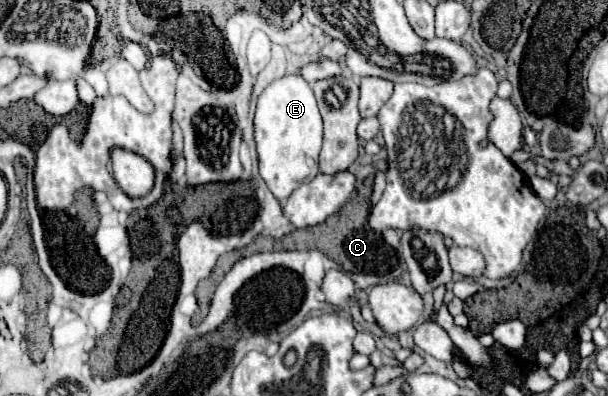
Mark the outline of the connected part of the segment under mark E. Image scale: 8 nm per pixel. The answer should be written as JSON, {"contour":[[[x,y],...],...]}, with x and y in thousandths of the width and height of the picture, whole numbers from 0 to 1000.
{"contour":[[[469,189],[429,235],[419,285],[426,437],[459,508],[469,508],[498,457],[512,457],[525,437],[528,351],[531,306],[521,250],[512,215],[495,189]]]}

